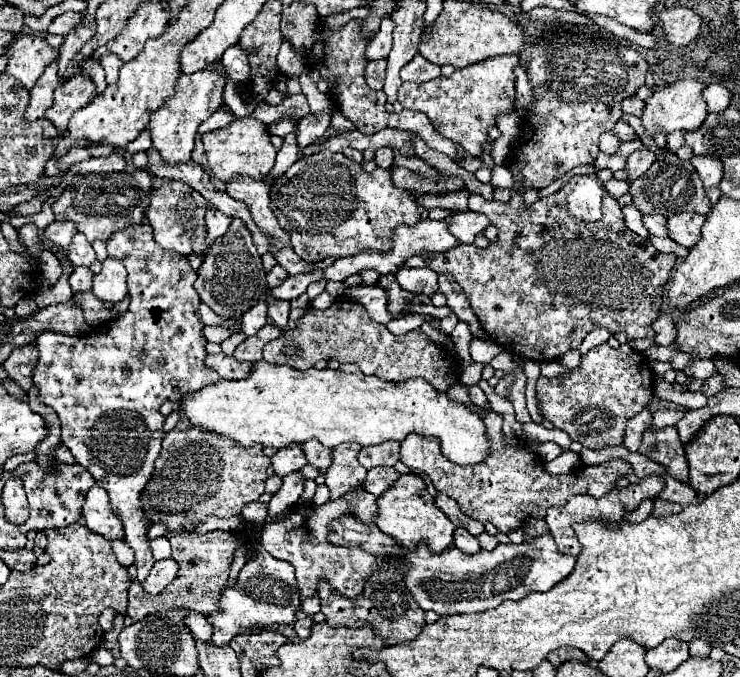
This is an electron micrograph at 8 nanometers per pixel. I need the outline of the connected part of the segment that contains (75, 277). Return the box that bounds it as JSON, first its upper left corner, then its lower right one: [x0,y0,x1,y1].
[69,266,93,294]

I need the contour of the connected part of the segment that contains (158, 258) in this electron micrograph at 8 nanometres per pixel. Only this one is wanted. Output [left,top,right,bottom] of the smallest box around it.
[33,222,219,582]

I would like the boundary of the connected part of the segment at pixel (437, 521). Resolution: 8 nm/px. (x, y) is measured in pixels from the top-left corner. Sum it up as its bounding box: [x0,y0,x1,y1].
[377,474,455,554]

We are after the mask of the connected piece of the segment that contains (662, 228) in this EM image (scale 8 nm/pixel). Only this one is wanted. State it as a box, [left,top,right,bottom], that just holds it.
[643,214,667,236]

